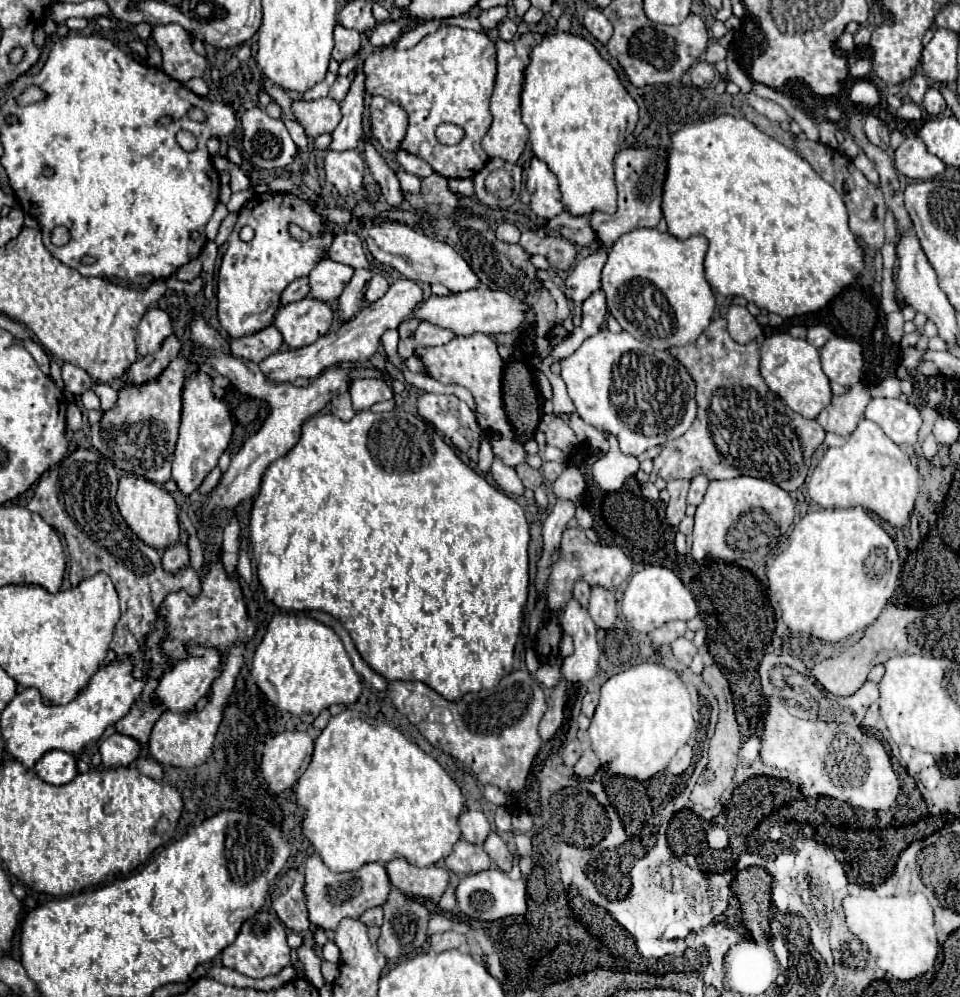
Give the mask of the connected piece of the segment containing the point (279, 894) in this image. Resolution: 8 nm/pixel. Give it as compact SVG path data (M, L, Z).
M297 869L287 871L273 887L271 893L271 907L275 909L277 917L295 933L309 929L309 913L305 905L305 877Z

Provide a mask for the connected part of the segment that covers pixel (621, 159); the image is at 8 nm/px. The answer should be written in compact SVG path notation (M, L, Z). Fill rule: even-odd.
M655 147L625 149L625 151L615 155L615 181L617 181L617 189L619 189L617 211L613 215L599 213L599 211L589 215L589 223L591 223L591 229L595 233L595 243L599 245L599 249L611 247L623 233L629 233L633 229L657 227L657 223L661 221L661 185L665 181L665 157L667 157L667 151L663 147L659 147L659 151Z

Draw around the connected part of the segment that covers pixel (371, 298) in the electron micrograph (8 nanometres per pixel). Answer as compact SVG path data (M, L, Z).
M373 275L373 279L371 279L369 285L367 285L365 299L367 299L369 303L375 303L377 299L381 299L381 297L387 293L387 289L389 289L387 279L385 279L383 275Z

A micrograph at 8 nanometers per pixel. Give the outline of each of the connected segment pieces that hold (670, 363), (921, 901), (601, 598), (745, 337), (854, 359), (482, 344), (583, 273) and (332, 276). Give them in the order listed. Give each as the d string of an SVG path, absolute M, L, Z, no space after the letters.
M601 329L597 335L589 337L573 355L561 361L561 379L567 385L577 415L587 425L615 435L619 449L627 455L641 455L655 445L681 437L693 425L697 415L695 381L689 371L669 351L655 351L627 331L611 333L609 329Z
M939 833L926 837L923 841L915 841L903 850L896 862L893 873L886 879L881 886L871 889L864 885L855 885L849 882L849 901L845 901L845 923L849 927L849 931L855 935L855 939L851 941L849 947L863 947L869 951L869 955L875 959L877 967L883 969L883 979L909 981L915 977L925 975L927 971L931 971L937 963L937 955L941 951L941 945L937 943L937 931L935 931L935 921L933 921L933 907L927 901L927 892L931 891L923 879L921 879L921 869L917 865L917 857L919 853L937 843L939 841Z
M591 587L591 601L589 601L589 615L595 621L597 627L609 629L615 619L617 619L617 605L615 605L615 595L613 591L605 587Z
M731 305L729 307L727 323L729 323L731 337L741 345L745 345L745 343L749 343L749 341L763 335L761 325L757 323L757 319L743 305Z
M831 337L823 347L821 347L821 365L823 373L843 385L843 387L853 387L861 379L863 371L863 347L849 338Z
M475 333L471 337L455 337L453 341L441 345L441 347L433 347L433 349L419 349L417 355L423 359L423 363L427 365L427 371L433 379L449 385L449 383L457 383L467 387L477 403L477 421L479 425L487 431L487 435L497 435L499 439L489 439L489 443L493 445L493 453L497 457L501 457L507 465L517 467L519 463L525 461L527 453L523 449L523 443L519 443L515 439L513 427L509 425L505 411L503 411L503 401L501 401L501 373L503 373L503 359L497 353L495 341L485 335L485 333Z
M595 251L593 255L585 257L575 265L573 271L565 277L563 283L563 293L567 299L575 303L583 303L593 291L601 287L601 269L607 261L605 251Z
M325 259L309 273L307 297L321 303L331 303L343 293L351 277L353 277L353 267Z

